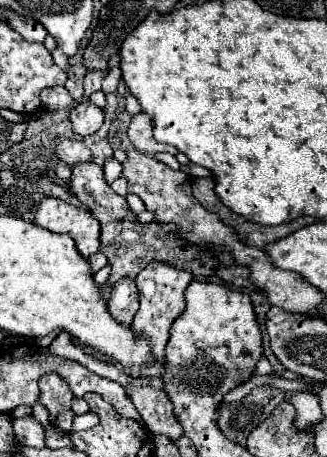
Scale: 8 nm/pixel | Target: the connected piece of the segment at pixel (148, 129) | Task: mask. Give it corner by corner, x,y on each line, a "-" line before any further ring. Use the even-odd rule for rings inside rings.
145,113
133,115
131,125
129,125
129,139
141,153
147,153
147,155
155,155
155,153
161,153
161,151
167,151
167,153
173,153
173,155
179,153
173,145
165,145
165,143
155,141
151,119

